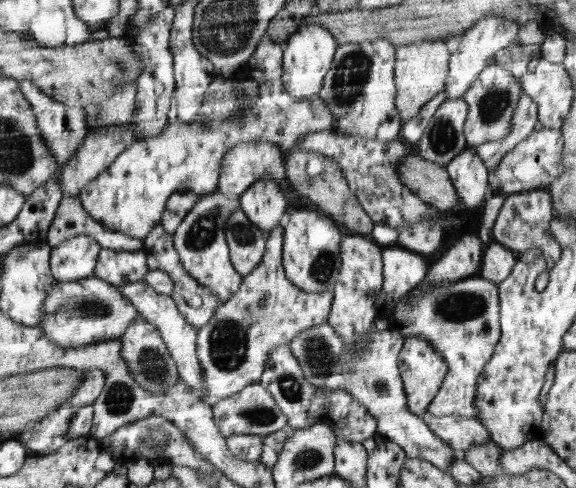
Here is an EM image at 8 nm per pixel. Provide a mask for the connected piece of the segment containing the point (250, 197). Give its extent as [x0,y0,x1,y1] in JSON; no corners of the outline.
[239,179,288,237]

